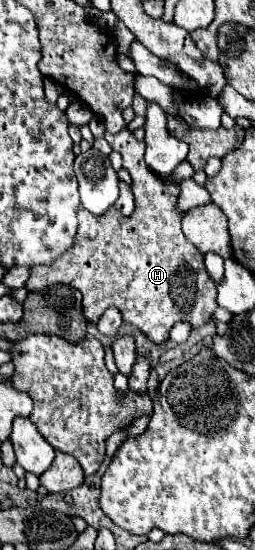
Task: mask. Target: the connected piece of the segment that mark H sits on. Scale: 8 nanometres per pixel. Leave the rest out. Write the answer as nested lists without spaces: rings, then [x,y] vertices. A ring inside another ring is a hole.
[[[127,128],[119,134],[105,132],[105,140],[113,150],[117,150],[123,156],[123,168],[133,178],[133,194],[137,200],[137,208],[131,216],[123,216],[117,208],[109,208],[105,216],[91,216],[85,208],[79,208],[79,238],[75,238],[75,248],[69,248],[55,264],[51,266],[39,266],[31,268],[31,276],[25,282],[25,288],[29,292],[43,290],[53,284],[67,284],[81,292],[83,296],[83,314],[89,322],[97,322],[99,316],[105,312],[105,308],[115,306],[123,322],[135,324],[153,344],[161,344],[167,340],[169,330],[177,322],[189,322],[191,328],[201,328],[207,324],[217,308],[215,302],[215,282],[211,276],[207,276],[203,254],[187,242],[187,238],[181,232],[181,212],[175,210],[179,186],[167,186],[159,176],[155,176],[143,158],[145,144],[139,142]]]

